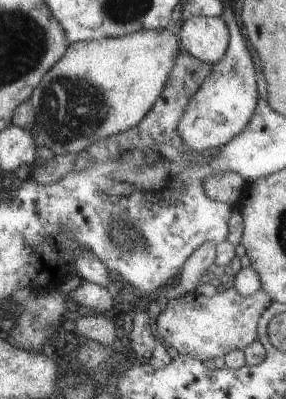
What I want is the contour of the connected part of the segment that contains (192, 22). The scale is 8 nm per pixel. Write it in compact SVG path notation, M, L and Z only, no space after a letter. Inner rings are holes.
M191 16L182 22L178 39L181 50L199 62L215 65L228 48L229 30L219 17Z

